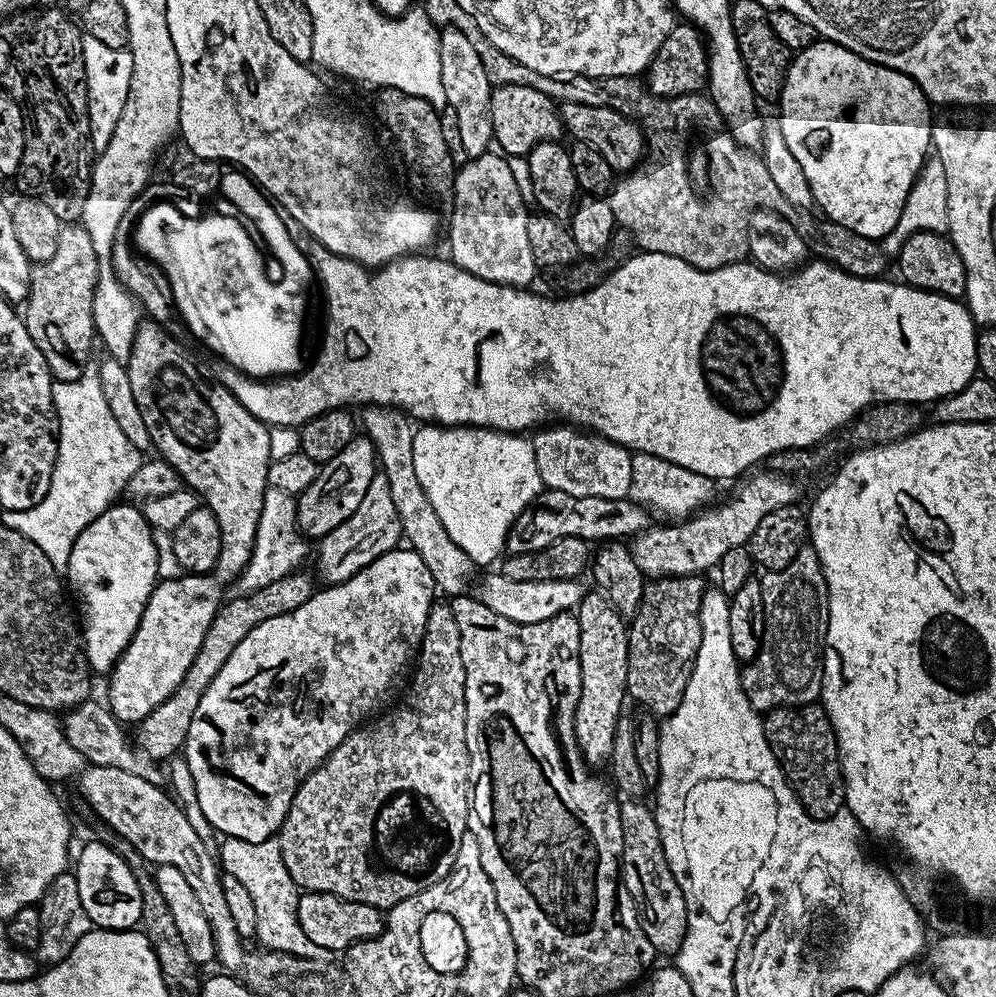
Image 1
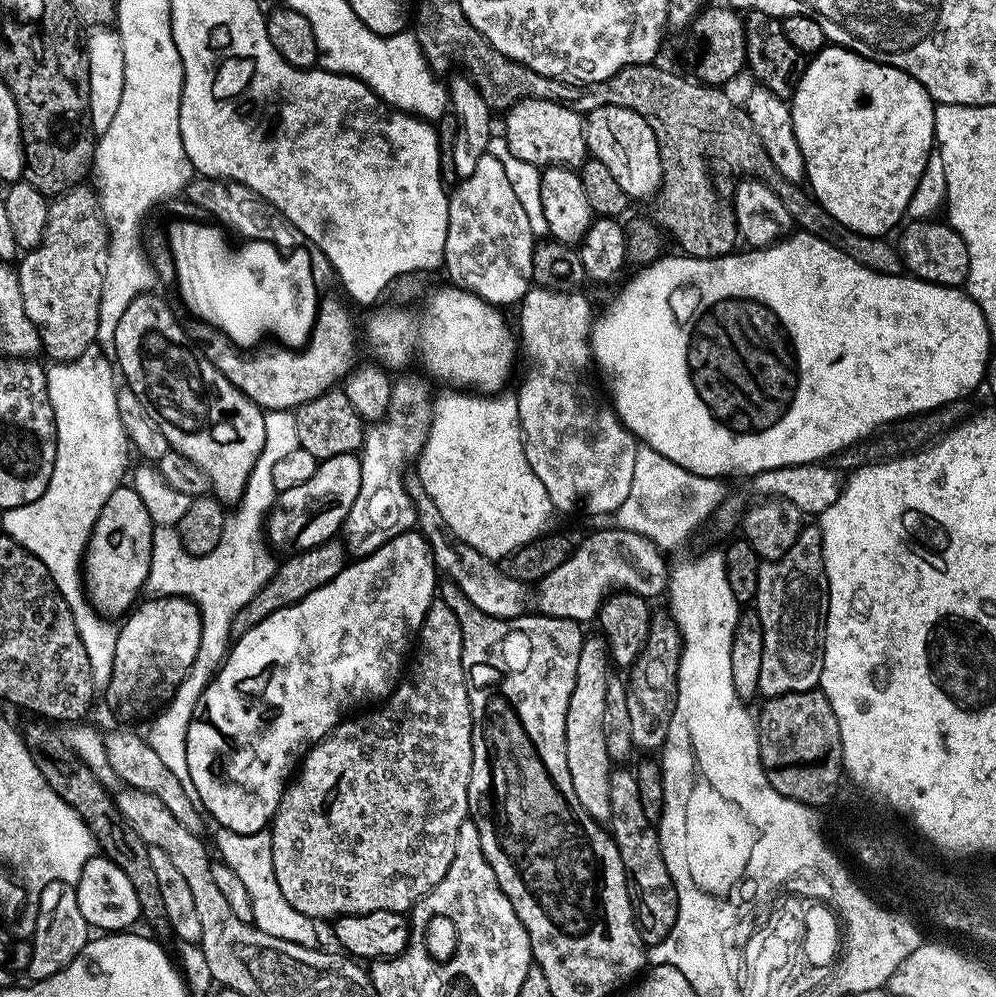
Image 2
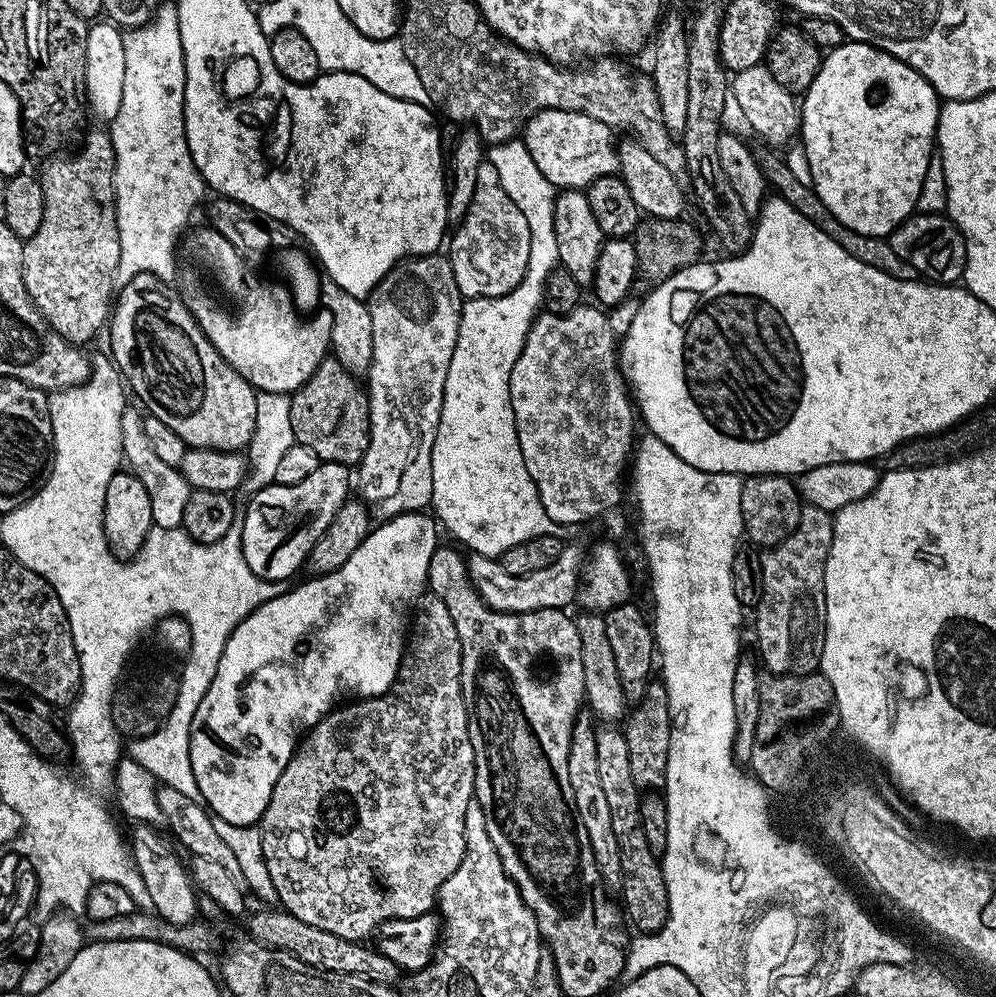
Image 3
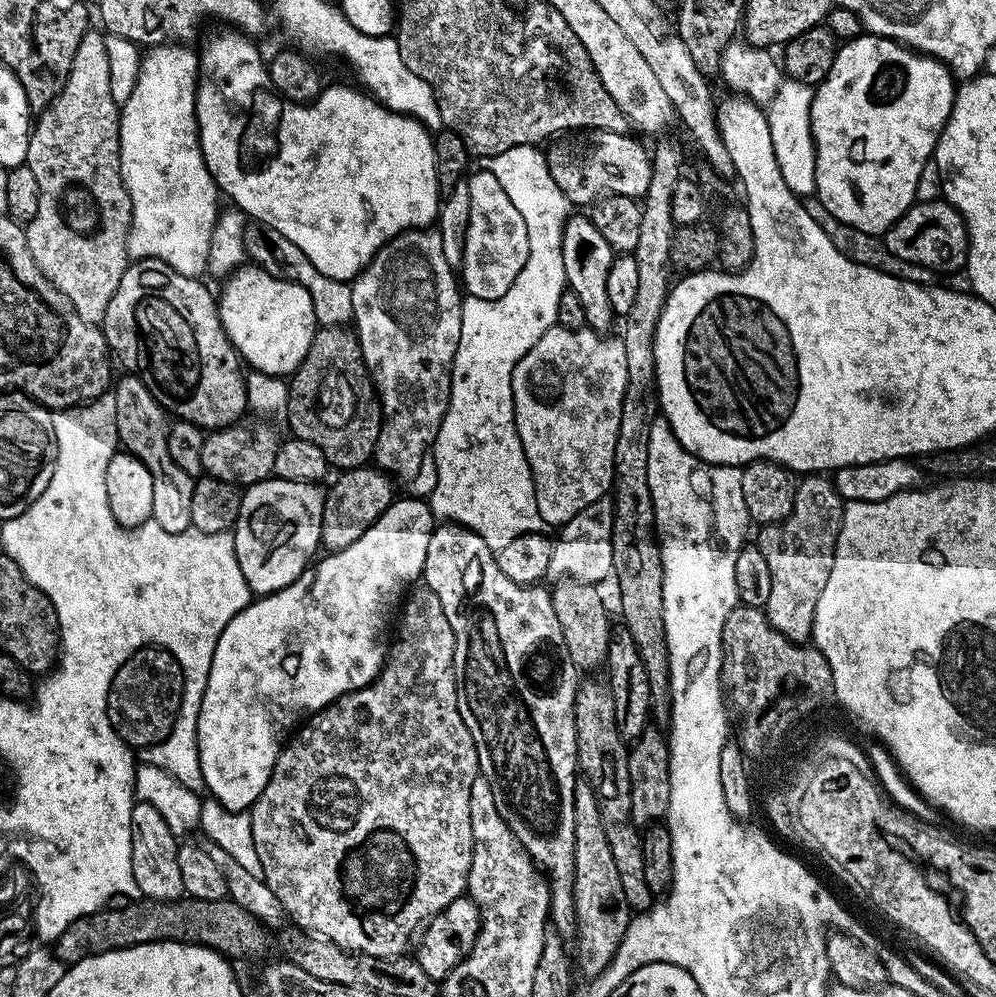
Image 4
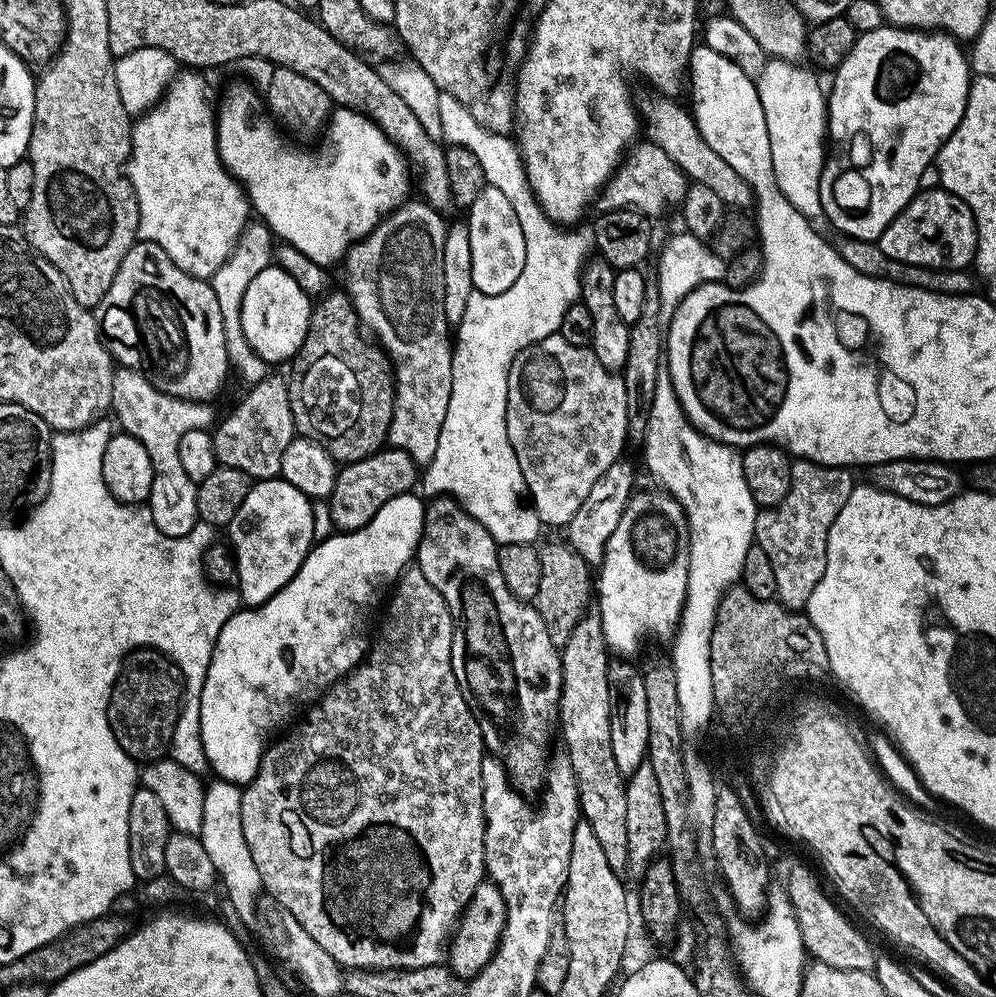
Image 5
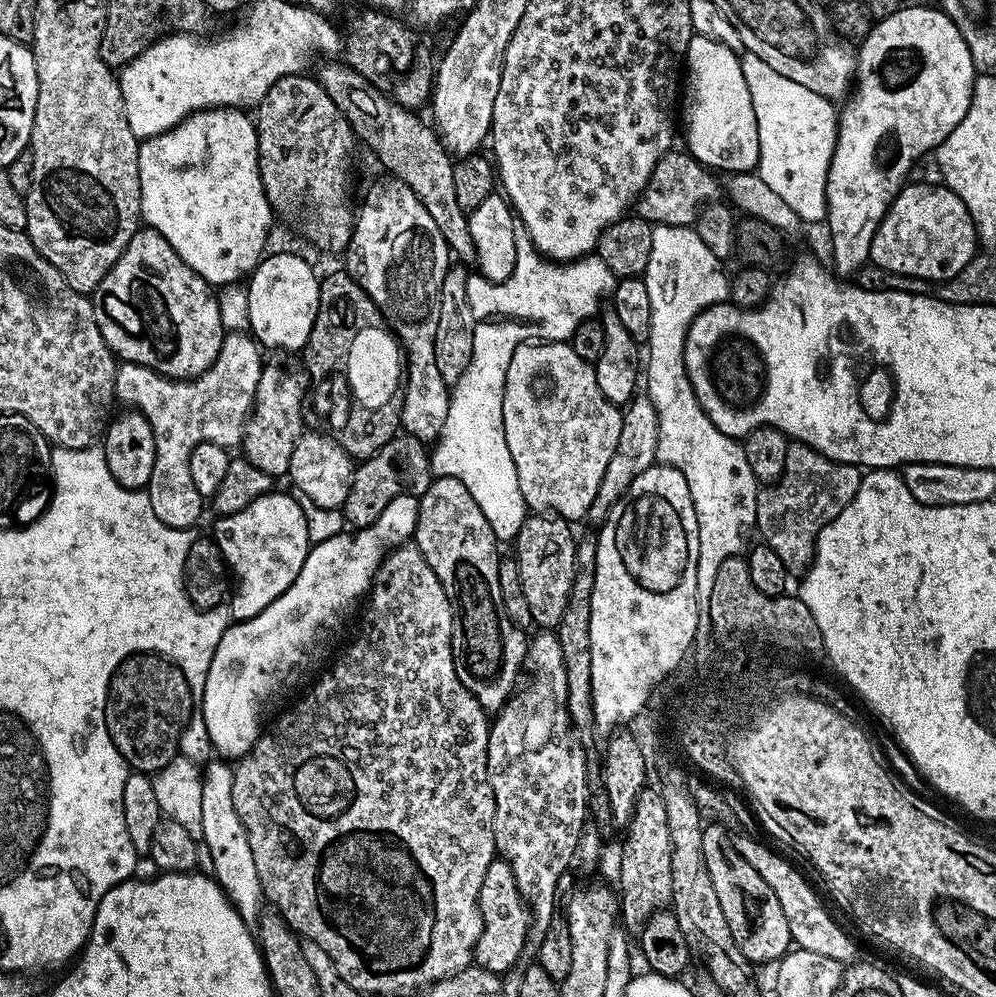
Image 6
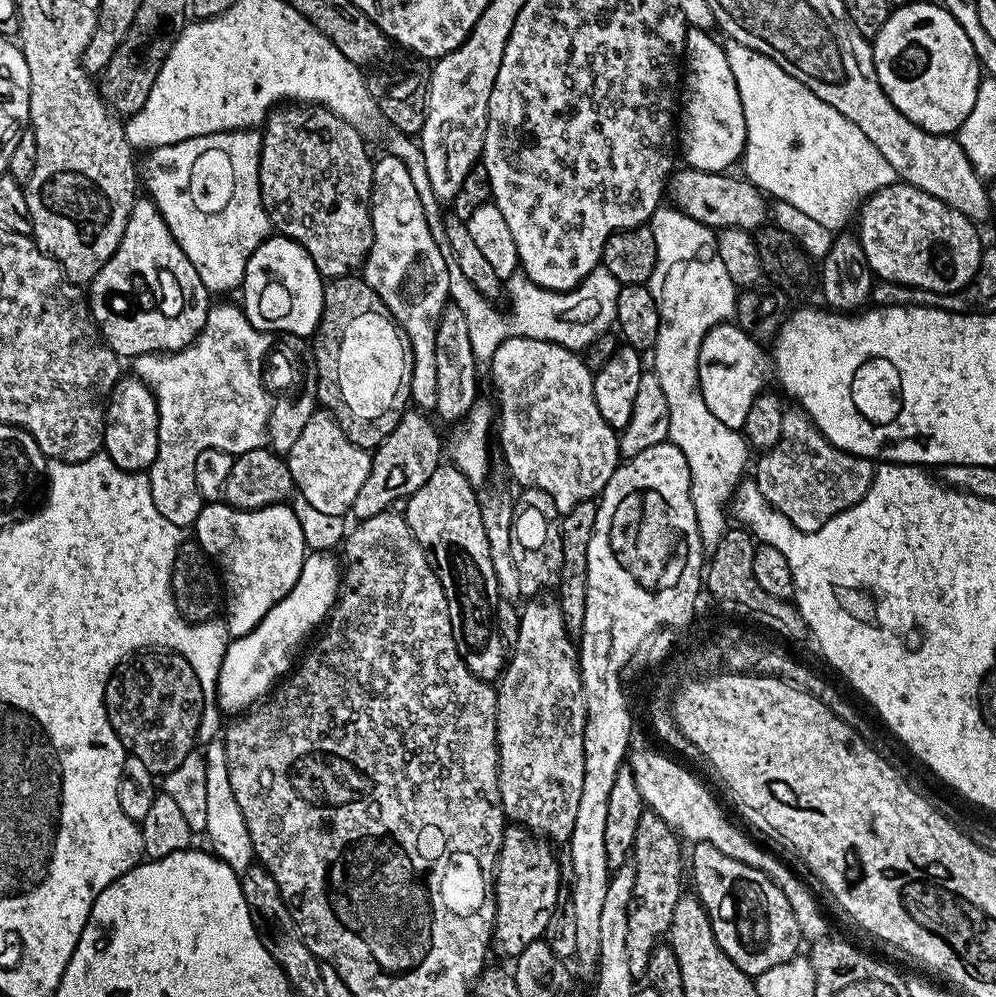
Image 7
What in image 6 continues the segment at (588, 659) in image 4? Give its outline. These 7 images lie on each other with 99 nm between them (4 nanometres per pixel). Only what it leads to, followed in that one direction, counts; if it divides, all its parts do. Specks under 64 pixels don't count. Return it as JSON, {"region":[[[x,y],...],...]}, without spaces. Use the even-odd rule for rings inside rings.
{"region":[[[529,514],[524,517],[514,547],[514,559],[522,578],[522,594],[526,594],[526,606],[530,606],[532,624],[544,630],[555,630],[566,611],[566,598],[570,586],[574,586],[576,573],[576,542],[572,536],[573,525],[555,514]]]}

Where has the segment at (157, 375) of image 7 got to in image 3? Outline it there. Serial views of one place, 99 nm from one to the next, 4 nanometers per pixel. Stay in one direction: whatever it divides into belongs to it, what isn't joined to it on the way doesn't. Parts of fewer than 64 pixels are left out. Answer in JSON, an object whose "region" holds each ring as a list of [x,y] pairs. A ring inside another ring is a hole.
{"region":[[[125,407],[122,414],[123,463],[126,465],[127,471],[133,472],[138,478],[138,482],[142,482],[142,486],[146,486],[146,494],[150,494],[150,514],[153,525],[157,529],[179,529],[182,525],[182,514],[186,514],[186,502],[190,491],[188,483],[179,468],[166,466],[166,462],[162,462],[162,458],[158,458],[158,454],[154,454],[154,446],[150,446],[150,438],[146,438],[141,409],[136,408]]]}

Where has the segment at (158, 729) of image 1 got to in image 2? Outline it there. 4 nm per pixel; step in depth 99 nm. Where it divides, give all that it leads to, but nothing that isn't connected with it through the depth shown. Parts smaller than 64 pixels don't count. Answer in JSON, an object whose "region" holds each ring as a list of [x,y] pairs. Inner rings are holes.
{"region":[[[336,538],[328,540],[325,544],[315,544],[313,548],[291,553],[287,558],[281,559],[276,573],[268,579],[266,586],[262,590],[258,590],[258,594],[254,594],[254,598],[250,598],[250,602],[246,602],[246,606],[242,606],[242,610],[238,610],[232,623],[232,636],[238,637],[246,634],[246,630],[258,626],[258,622],[262,622],[262,618],[270,618],[270,614],[274,614],[286,606],[294,606],[298,602],[302,602],[302,598],[306,598],[306,594],[314,594],[314,590],[326,586],[326,582],[333,580],[345,567],[346,549],[343,543]]]}

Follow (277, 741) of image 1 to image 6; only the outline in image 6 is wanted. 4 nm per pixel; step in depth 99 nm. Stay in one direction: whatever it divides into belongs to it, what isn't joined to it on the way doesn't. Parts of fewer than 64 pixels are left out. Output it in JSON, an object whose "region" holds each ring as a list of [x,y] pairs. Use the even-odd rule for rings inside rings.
{"region":[[[399,496],[390,502],[390,506],[386,506],[386,510],[382,510],[382,514],[378,514],[370,526],[328,536],[321,544],[313,543],[309,547],[308,557],[300,564],[300,573],[282,595],[274,598],[274,602],[270,602],[270,606],[266,606],[266,610],[256,616],[240,618],[229,624],[222,634],[222,642],[218,642],[218,650],[214,650],[210,670],[206,674],[204,697],[198,706],[198,711],[205,718],[212,747],[221,757],[245,756],[260,736],[260,719],[287,694],[292,680],[298,679],[300,672],[310,671],[315,664],[323,665],[333,655],[332,647],[348,615],[355,610],[360,598],[363,595],[365,597],[371,589],[384,557],[391,549],[399,548],[415,537],[419,505],[417,497]]]}

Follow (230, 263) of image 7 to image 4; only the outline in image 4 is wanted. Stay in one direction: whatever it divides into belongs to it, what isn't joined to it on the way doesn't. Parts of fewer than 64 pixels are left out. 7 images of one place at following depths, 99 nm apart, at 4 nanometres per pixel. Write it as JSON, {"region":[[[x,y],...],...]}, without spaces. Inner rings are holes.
{"region":[[[179,43],[174,44],[158,44],[149,47],[147,51],[143,53],[142,59],[140,61],[140,69],[138,70],[138,78],[134,82],[134,90],[130,94],[130,98],[126,98],[126,102],[120,109],[120,173],[124,179],[124,185],[126,190],[130,194],[130,202],[132,203],[132,229],[128,231],[128,255],[133,261],[137,260],[161,260],[166,262],[166,266],[172,269],[173,272],[182,274],[183,276],[191,276],[193,278],[199,277],[201,273],[205,271],[208,267],[208,251],[210,250],[210,238],[212,237],[212,231],[216,225],[216,218],[218,215],[218,207],[216,208],[216,196],[218,197],[218,189],[214,178],[210,174],[210,170],[206,166],[206,162],[202,158],[202,150],[200,149],[200,134],[196,130],[196,81],[200,79],[200,61],[198,59],[197,53],[195,51],[191,52],[191,47],[181,46]]]}

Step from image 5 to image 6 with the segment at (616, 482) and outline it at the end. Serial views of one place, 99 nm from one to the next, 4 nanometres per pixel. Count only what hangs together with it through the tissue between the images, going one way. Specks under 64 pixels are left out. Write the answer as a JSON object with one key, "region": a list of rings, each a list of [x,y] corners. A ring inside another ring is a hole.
{"region":[[[646,394],[637,395],[623,409],[623,414],[622,434],[618,434],[618,446],[614,446],[614,458],[610,458],[610,466],[606,466],[606,474],[602,474],[602,486],[598,486],[598,494],[588,511],[589,521],[602,522],[607,518],[612,503],[627,490],[630,482],[634,482],[634,478],[642,474],[642,470],[657,463],[658,410],[654,410],[654,402]]]}

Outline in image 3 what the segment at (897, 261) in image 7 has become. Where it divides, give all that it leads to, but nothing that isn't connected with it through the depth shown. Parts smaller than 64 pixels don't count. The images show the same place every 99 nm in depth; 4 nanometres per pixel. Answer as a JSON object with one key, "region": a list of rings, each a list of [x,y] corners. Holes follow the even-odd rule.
{"region":[[[917,211],[892,231],[887,242],[894,254],[898,254],[902,262],[910,262],[910,266],[914,266],[916,273],[925,281],[952,286],[963,277],[966,262],[964,235],[957,230],[947,215]]]}

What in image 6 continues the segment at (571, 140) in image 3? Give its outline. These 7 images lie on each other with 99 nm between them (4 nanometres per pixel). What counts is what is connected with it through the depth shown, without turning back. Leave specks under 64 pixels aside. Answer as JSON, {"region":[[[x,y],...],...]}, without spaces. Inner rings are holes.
{"region":[[[673,150],[666,153],[654,166],[654,174],[649,178],[648,185],[634,205],[635,215],[641,216],[649,224],[669,224],[683,228],[695,225],[700,210],[721,195],[722,184],[715,180],[713,173],[704,165],[699,164],[692,153],[687,150]]]}

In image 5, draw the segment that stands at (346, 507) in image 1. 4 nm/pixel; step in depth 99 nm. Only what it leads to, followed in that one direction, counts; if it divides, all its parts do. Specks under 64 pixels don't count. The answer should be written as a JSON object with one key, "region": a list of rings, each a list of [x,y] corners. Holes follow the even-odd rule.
{"region":[[[283,478],[253,483],[252,489],[246,494],[246,502],[238,506],[238,514],[234,514],[226,529],[236,558],[238,591],[245,605],[262,605],[278,590],[286,587],[312,551],[312,535],[316,532],[312,504],[310,497],[290,486],[290,482]]]}

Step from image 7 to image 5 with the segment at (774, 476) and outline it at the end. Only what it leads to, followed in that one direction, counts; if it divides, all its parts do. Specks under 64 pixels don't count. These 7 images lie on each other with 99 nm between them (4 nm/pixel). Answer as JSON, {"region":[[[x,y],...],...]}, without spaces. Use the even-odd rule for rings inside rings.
{"region":[[[793,459],[790,474],[790,490],[786,490],[786,498],[773,508],[760,508],[754,522],[755,547],[766,550],[766,555],[774,566],[774,579],[778,582],[776,599],[785,608],[793,610],[807,609],[810,594],[814,594],[814,586],[822,582],[822,574],[826,574],[826,550],[828,549],[828,531],[834,526],[834,518],[846,506],[846,498],[850,498],[854,487],[853,473],[846,468],[835,468],[825,464],[816,464],[812,460]]]}

